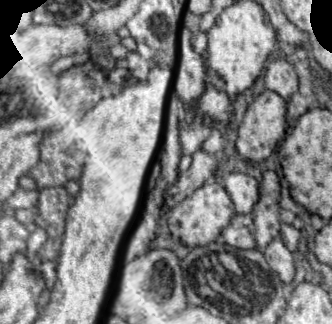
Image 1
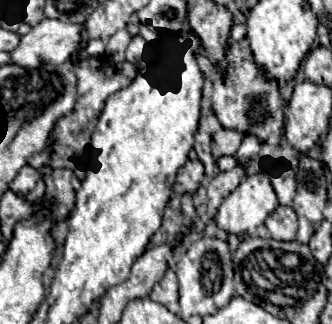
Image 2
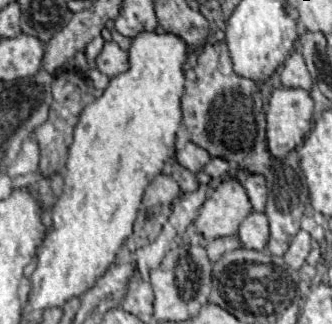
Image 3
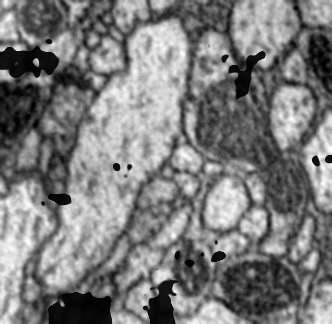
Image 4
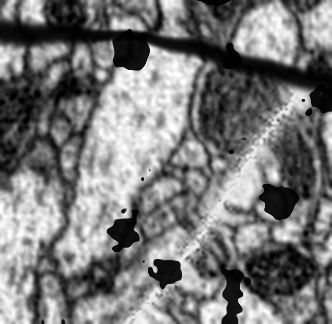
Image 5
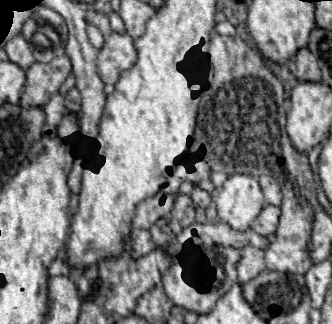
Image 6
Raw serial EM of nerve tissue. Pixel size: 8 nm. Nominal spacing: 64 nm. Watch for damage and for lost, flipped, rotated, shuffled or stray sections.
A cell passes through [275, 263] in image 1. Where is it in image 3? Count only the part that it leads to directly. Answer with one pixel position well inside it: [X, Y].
[298, 252]

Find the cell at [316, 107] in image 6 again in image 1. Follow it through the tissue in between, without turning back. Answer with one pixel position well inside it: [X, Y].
[266, 119]

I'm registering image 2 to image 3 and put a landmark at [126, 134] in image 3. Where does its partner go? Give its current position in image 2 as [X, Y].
[151, 123]

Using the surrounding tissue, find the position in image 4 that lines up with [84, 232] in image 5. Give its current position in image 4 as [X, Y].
[75, 230]

